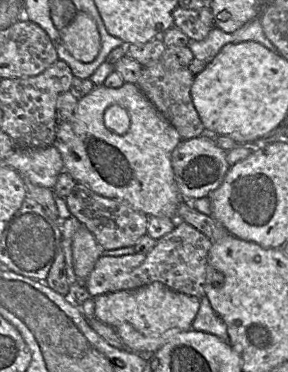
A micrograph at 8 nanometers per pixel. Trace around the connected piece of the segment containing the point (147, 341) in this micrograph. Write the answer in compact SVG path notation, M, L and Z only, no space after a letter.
M153 282L137 289L95 297L95 317L114 328L127 349L140 355L151 355L178 333L192 329L200 300L176 292L161 282Z

